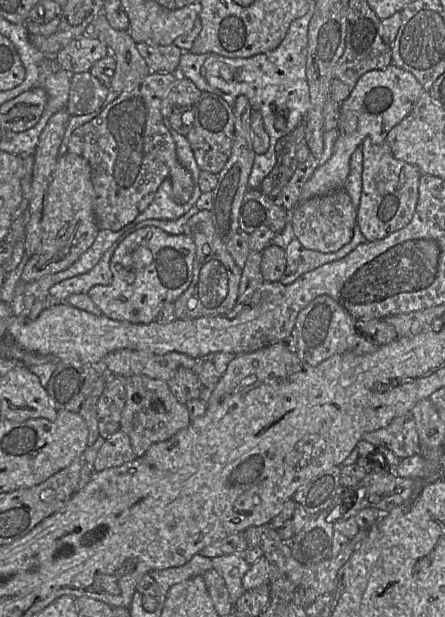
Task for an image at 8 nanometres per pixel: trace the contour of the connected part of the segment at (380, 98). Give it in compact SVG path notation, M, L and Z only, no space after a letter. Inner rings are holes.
M393 63L384 69L370 70L363 74L340 105L338 138L332 156L317 167L304 184L299 202L304 203L315 196L344 188L350 171L350 159L356 148L361 146L365 138L369 138L373 144L384 143L388 132L410 113L422 91L422 85L413 74Z

